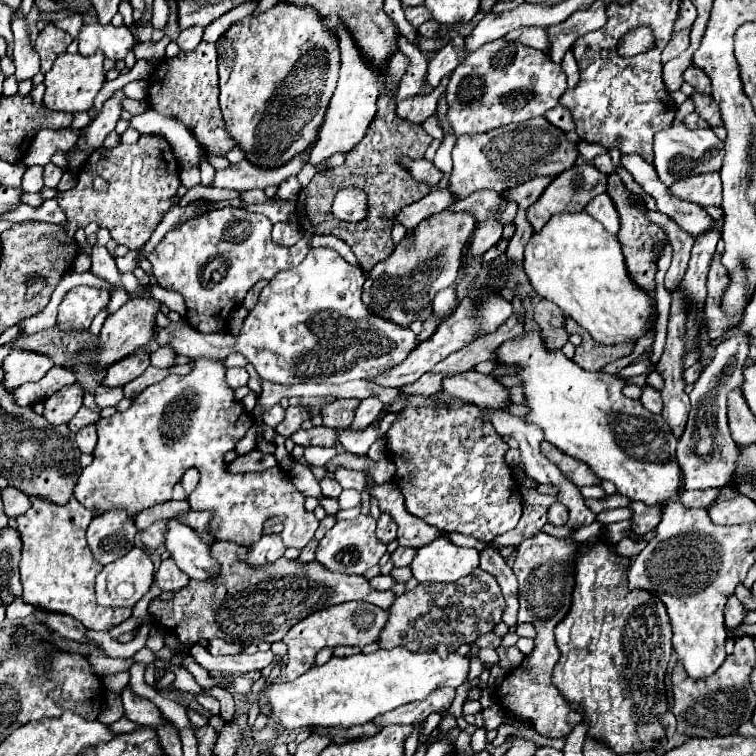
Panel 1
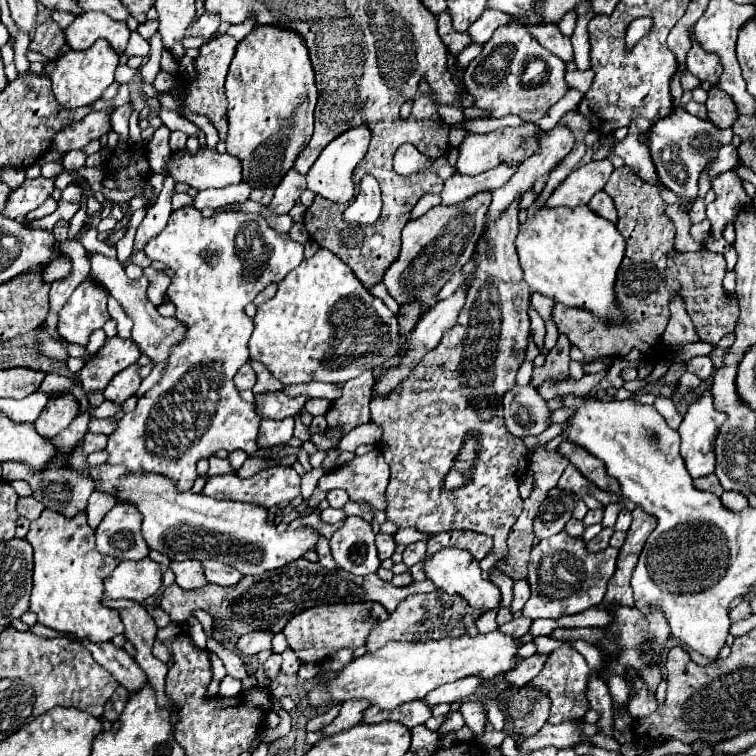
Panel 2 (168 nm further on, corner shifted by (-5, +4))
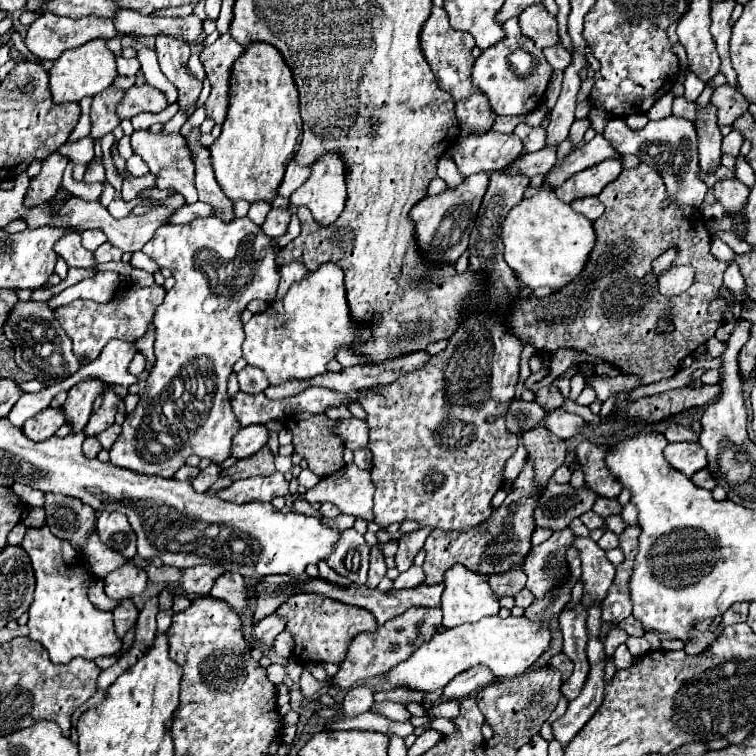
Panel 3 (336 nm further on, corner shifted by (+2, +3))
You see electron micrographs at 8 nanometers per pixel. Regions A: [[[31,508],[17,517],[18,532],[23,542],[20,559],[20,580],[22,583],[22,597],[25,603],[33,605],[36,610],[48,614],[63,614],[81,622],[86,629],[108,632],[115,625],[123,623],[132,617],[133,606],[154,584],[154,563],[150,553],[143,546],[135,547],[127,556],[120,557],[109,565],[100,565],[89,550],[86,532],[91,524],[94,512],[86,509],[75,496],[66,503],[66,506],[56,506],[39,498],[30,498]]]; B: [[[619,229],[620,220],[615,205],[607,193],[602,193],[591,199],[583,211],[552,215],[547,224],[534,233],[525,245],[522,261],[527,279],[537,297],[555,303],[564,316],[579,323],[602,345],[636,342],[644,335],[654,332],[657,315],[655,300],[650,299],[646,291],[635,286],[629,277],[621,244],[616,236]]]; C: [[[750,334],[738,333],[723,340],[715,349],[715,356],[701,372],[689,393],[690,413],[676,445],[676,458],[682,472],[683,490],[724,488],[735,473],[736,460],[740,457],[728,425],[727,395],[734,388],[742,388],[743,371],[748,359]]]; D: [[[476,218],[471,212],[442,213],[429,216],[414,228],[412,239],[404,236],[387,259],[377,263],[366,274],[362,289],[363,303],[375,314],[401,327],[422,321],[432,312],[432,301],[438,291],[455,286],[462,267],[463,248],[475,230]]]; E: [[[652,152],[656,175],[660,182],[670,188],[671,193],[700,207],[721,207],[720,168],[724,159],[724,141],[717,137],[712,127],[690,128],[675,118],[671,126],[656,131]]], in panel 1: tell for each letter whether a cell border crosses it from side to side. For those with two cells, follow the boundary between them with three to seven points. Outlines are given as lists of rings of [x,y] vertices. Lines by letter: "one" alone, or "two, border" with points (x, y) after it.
A: two, border (104, 566), (95, 577), (95, 600), (103, 606), (130, 606), (132, 608)
B: two, border (584, 211), (594, 217), (615, 236)
C: one
D: one
E: two, border (719, 171), (712, 170), (680, 179), (670, 188)

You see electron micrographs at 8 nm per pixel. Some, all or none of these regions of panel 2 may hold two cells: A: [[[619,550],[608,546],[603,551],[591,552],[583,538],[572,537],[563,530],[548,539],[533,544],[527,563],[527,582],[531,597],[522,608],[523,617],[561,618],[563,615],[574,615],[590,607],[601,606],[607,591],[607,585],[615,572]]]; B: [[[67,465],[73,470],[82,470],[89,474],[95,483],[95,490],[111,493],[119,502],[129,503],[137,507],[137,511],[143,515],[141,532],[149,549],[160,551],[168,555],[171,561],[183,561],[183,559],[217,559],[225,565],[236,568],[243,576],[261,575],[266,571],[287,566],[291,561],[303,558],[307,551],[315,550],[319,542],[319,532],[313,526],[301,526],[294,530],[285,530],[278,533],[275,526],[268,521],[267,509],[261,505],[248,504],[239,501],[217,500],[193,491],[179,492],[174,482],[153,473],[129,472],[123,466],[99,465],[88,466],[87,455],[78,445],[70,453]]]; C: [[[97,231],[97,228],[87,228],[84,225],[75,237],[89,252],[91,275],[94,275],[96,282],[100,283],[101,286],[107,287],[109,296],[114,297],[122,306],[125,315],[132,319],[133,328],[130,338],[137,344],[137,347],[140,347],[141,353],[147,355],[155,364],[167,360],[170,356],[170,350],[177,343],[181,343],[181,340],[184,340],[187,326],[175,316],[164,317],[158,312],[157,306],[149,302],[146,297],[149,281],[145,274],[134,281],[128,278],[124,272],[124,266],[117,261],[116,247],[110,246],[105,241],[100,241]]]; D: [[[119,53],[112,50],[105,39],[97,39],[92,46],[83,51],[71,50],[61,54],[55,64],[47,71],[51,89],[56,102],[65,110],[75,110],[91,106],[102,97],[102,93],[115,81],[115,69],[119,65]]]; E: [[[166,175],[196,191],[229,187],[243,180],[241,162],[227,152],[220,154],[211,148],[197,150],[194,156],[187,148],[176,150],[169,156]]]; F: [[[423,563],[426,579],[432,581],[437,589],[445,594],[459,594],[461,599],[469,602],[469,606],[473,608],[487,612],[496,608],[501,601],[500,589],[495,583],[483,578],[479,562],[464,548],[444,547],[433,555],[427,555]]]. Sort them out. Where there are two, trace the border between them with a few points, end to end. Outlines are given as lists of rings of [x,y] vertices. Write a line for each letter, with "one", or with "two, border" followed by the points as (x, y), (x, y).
A: one
B: one
C: two, border (89, 253), (98, 252), (116, 259)
D: one
E: one
F: one

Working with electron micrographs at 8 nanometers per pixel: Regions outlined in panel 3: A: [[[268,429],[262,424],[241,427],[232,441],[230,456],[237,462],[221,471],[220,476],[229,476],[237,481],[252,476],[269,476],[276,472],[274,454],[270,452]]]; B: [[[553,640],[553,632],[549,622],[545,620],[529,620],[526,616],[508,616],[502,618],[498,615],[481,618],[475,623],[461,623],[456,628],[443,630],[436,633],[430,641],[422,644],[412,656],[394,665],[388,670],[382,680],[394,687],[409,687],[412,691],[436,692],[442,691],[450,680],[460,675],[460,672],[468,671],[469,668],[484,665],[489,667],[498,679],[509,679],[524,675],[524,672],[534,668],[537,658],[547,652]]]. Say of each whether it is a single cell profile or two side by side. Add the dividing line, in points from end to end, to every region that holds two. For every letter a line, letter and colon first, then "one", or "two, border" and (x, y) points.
A: two, border (265, 445), (251, 455), (237, 460)
B: one

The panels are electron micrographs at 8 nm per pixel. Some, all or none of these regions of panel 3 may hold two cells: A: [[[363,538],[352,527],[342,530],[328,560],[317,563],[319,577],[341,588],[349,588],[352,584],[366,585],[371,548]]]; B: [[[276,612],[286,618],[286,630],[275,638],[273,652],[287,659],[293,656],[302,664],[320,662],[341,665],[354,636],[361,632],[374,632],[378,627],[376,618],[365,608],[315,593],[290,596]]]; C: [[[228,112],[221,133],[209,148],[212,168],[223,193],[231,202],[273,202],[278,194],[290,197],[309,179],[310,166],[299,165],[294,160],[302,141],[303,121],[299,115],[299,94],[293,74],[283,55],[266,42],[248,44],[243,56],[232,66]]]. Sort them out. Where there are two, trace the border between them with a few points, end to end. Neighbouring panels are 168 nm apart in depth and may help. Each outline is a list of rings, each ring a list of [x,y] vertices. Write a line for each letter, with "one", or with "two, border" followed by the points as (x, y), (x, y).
A: two, border (326, 561), (334, 571), (352, 583)
B: two, border (286, 628), (293, 639), (291, 651), (293, 655)
C: two, border (293, 159), (285, 168), (281, 183), (277, 189), (278, 193)

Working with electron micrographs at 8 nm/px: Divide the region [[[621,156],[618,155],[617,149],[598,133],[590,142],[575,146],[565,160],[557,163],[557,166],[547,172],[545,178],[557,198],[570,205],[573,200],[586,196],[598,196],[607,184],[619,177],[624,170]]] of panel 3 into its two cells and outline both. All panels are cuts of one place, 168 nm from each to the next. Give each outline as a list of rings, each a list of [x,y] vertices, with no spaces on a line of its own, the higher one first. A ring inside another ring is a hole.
[[[598,133],[590,142],[575,146],[565,160],[557,163],[557,166],[547,172],[545,178],[551,189],[555,191],[577,172],[593,167],[605,159],[613,159],[617,155],[617,149],[613,148],[602,134]]]
[[[622,155],[614,156],[613,159],[605,159],[593,167],[586,168],[569,177],[563,185],[555,189],[555,195],[559,200],[572,204],[573,200],[586,196],[598,196],[601,190],[610,182],[613,182],[623,169]]]

